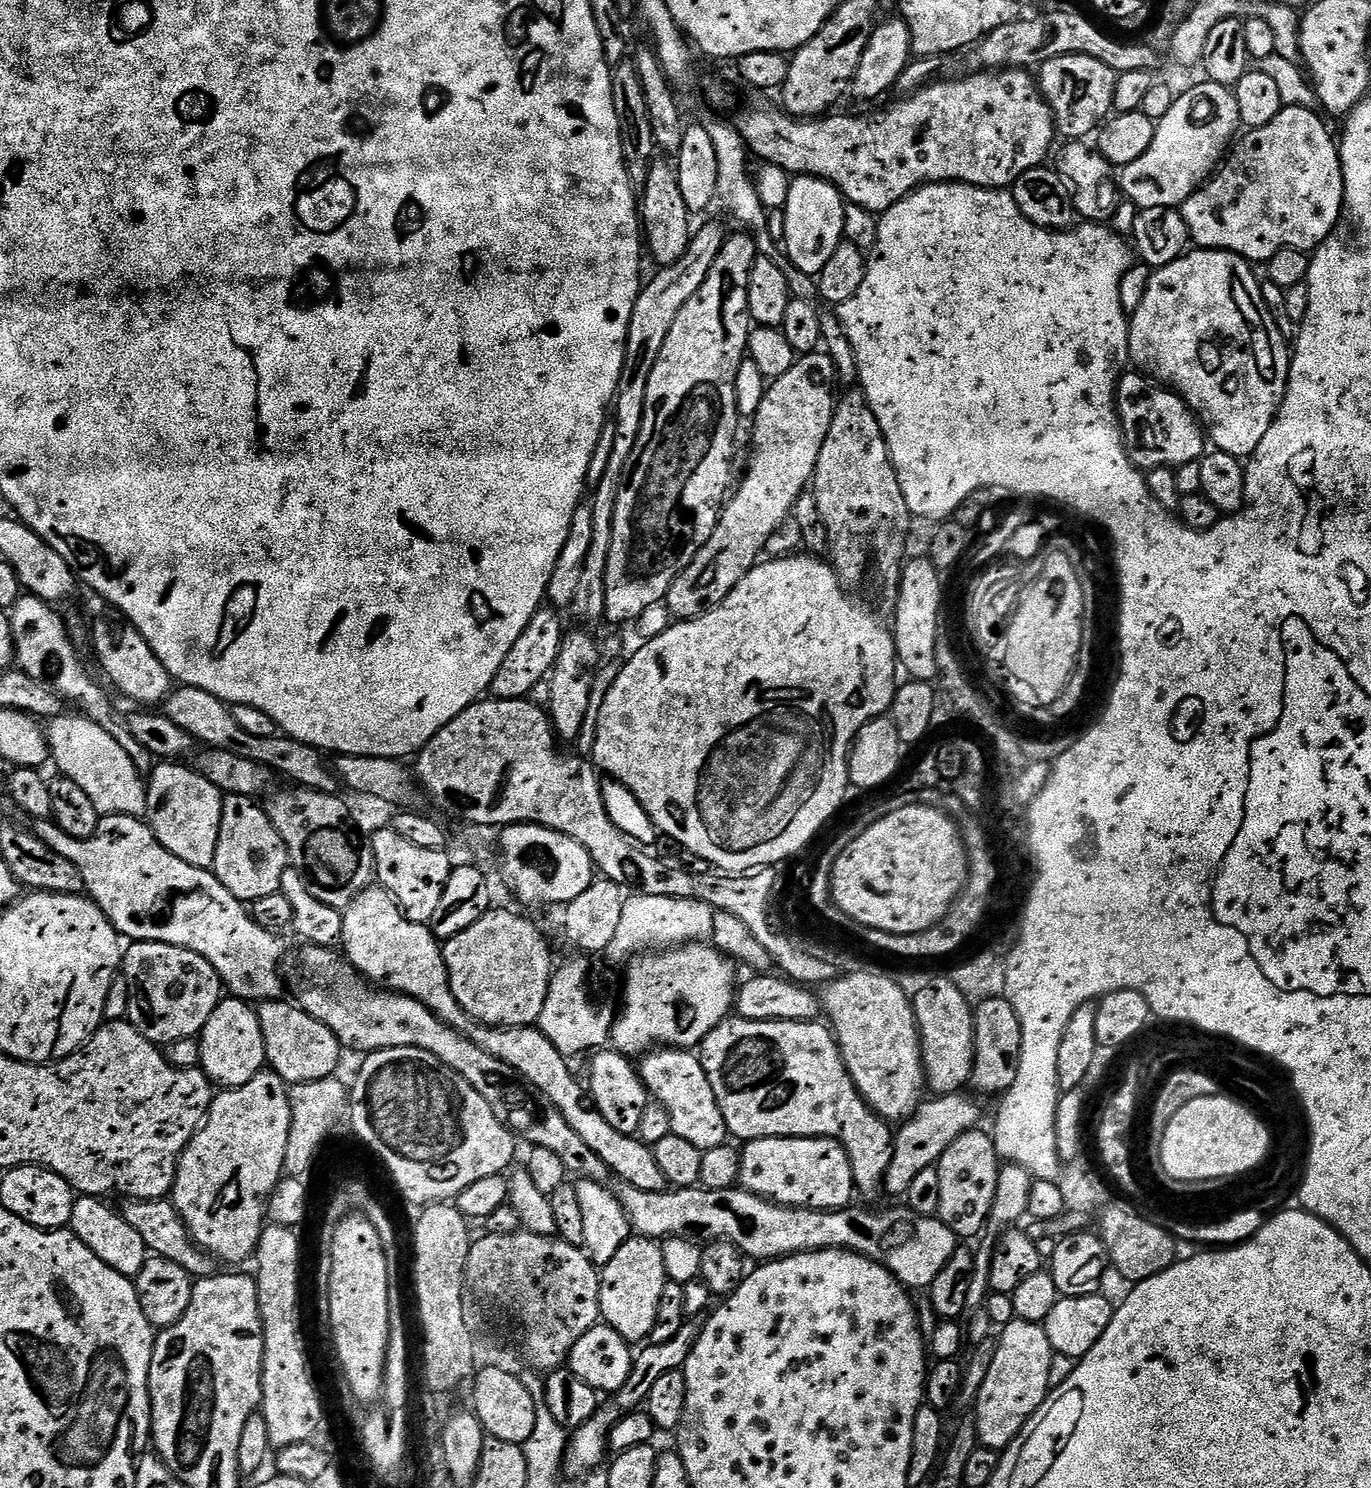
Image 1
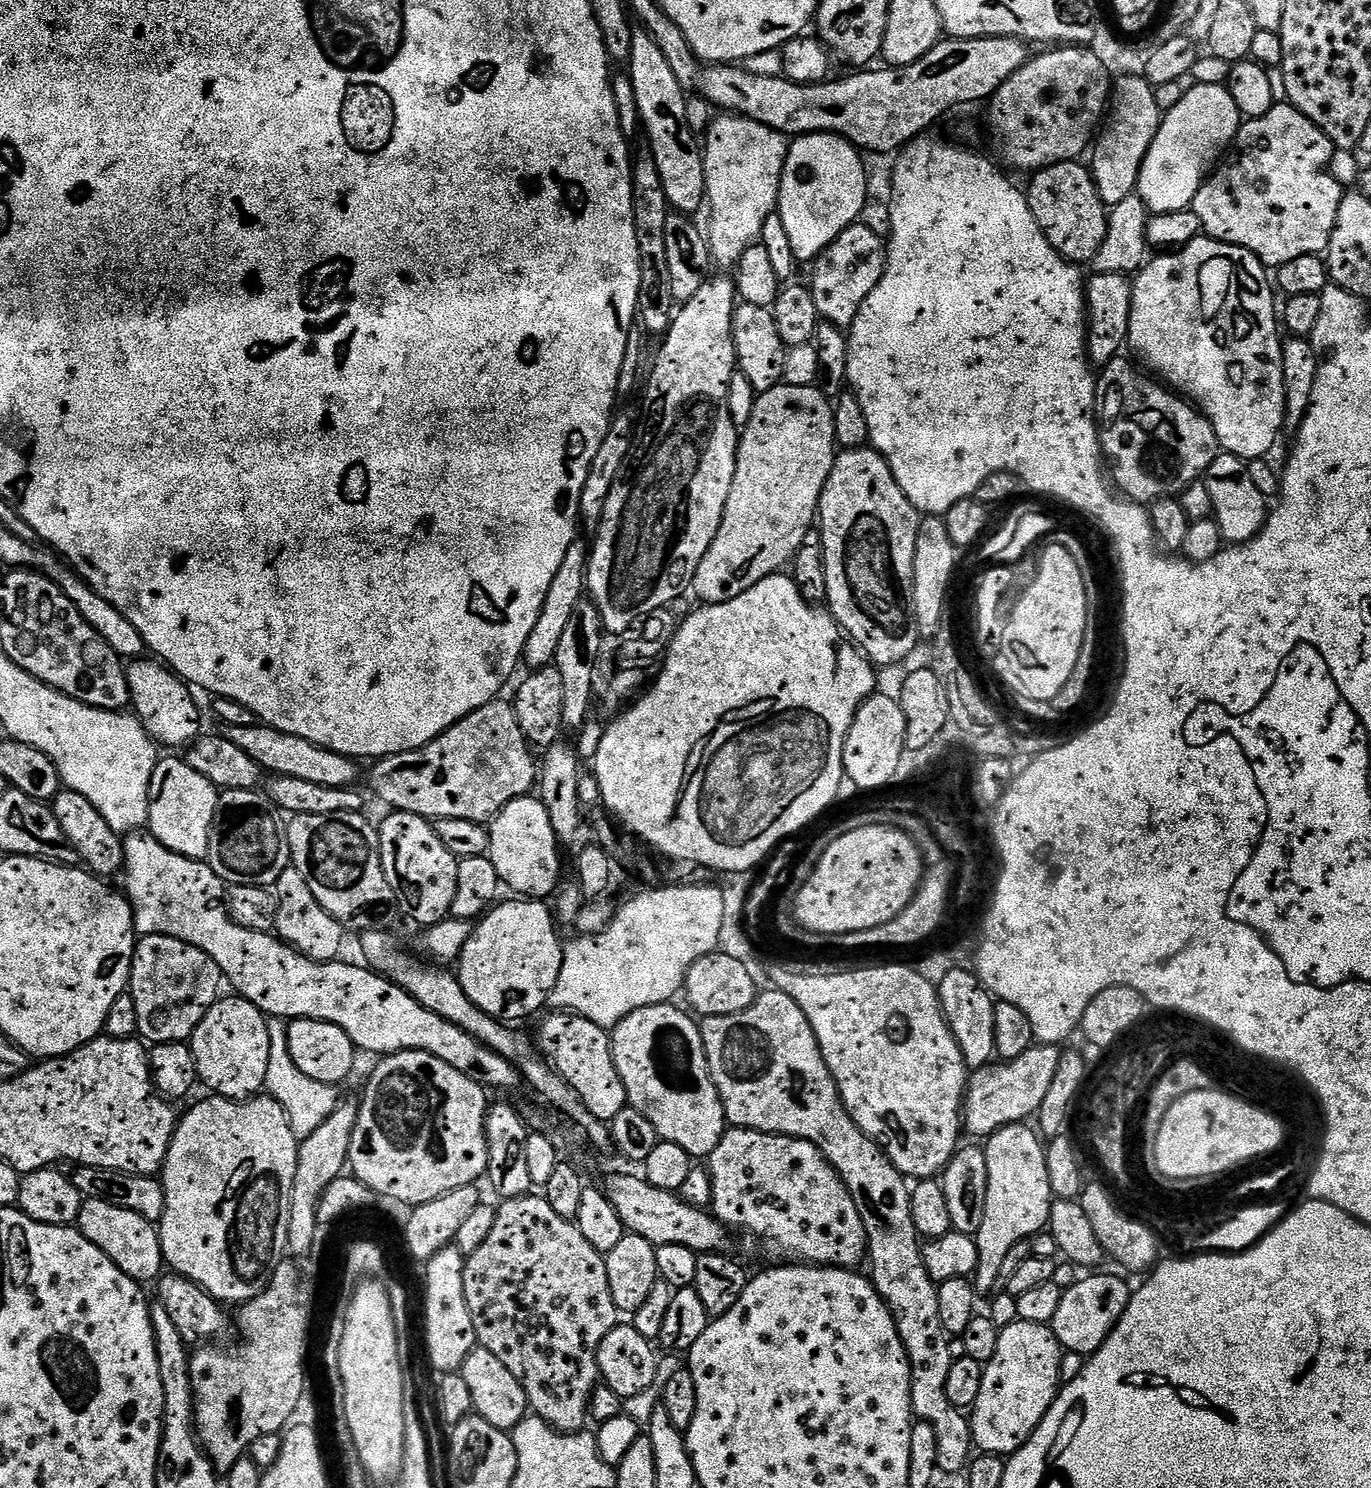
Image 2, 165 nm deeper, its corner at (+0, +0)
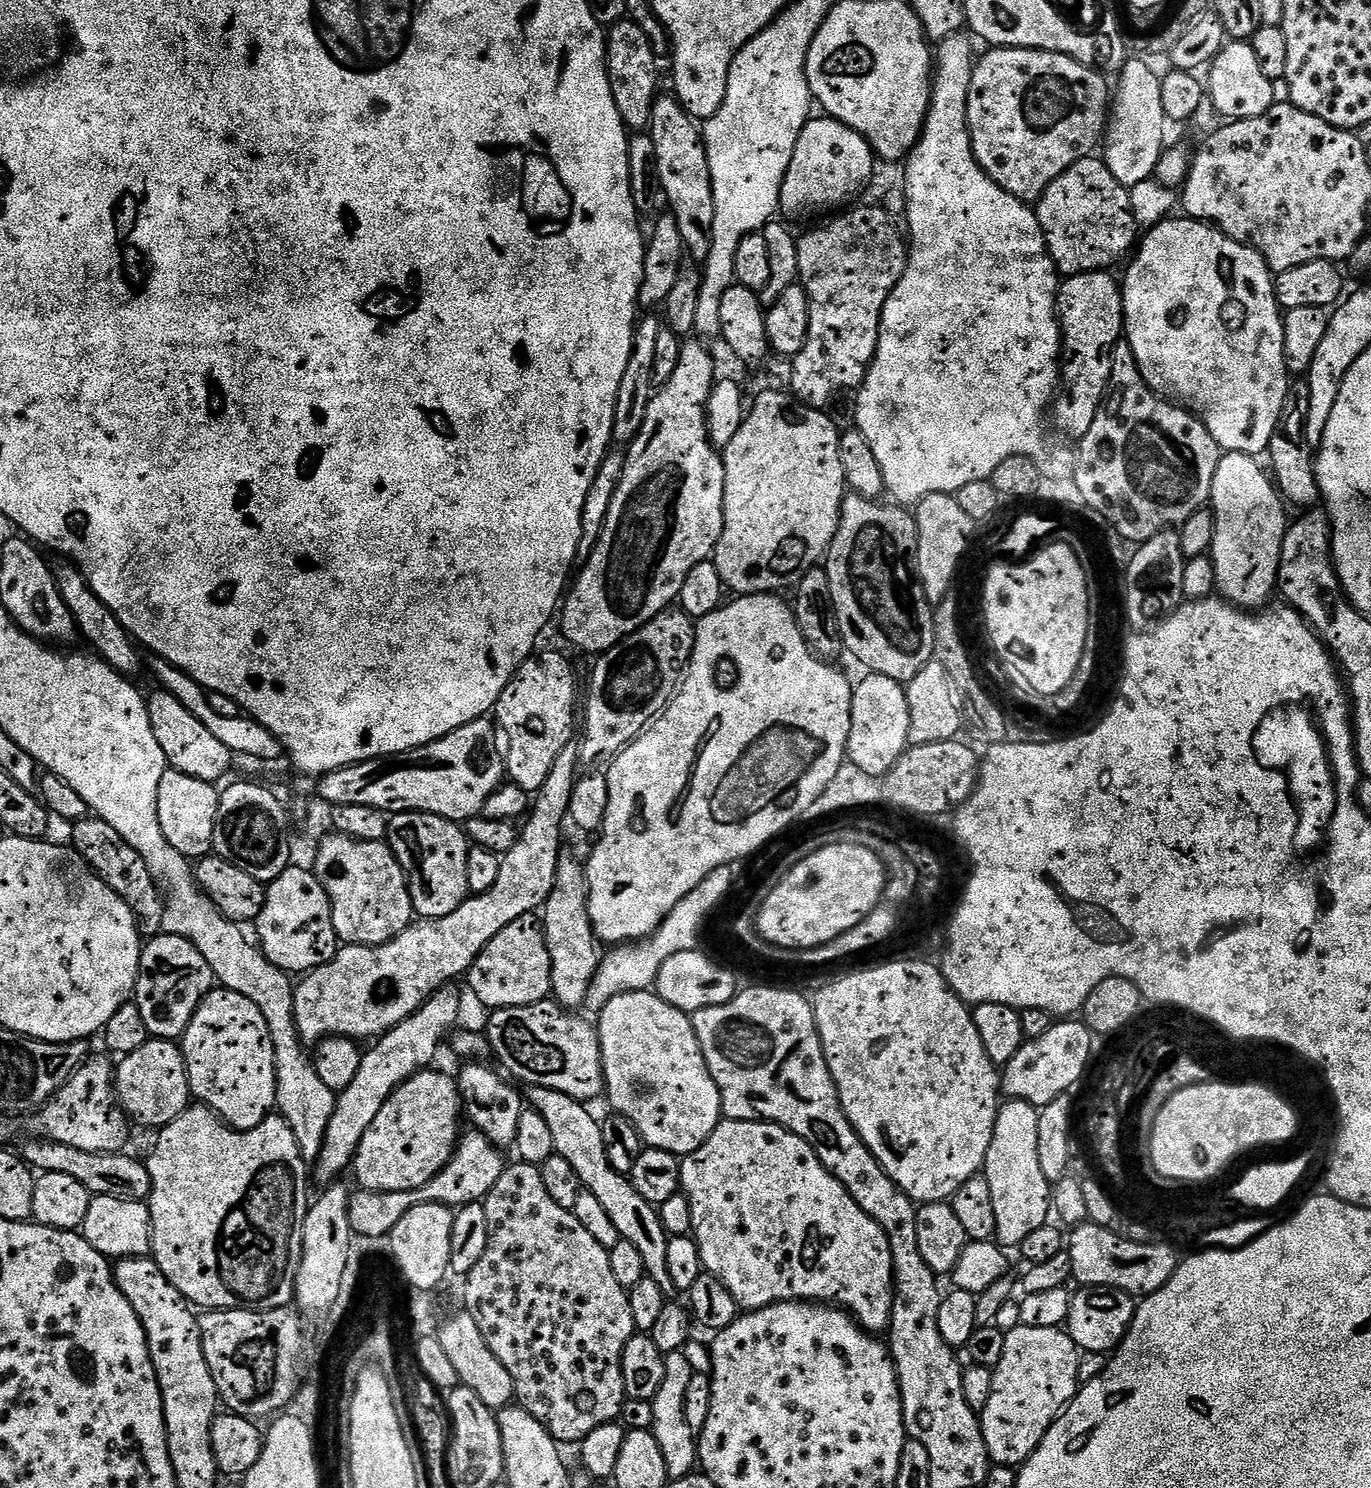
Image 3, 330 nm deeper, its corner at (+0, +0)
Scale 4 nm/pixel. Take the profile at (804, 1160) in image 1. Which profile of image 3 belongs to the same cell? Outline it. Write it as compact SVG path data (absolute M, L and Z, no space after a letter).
M721 1119L720 1125L713 1130L710 1138L698 1146L689 1156L680 1161L680 1186L684 1196L690 1202L690 1214L692 1215L691 1235L694 1237L700 1257L704 1263L704 1270L714 1278L718 1278L734 1294L734 1302L737 1309L755 1310L765 1308L771 1304L781 1304L787 1300L803 1300L829 1306L839 1306L847 1311L848 1315L864 1329L865 1332L873 1334L884 1334L888 1331L888 1324L892 1321L892 1303L894 1302L894 1289L892 1279L894 1278L894 1262L890 1254L890 1238L886 1238L886 1230L854 1202L854 1198L822 1166L818 1154L798 1134L786 1130L780 1124L769 1124L762 1120L729 1120Z

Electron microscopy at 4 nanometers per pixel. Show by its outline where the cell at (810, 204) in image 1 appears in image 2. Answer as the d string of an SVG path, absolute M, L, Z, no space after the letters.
M829 132L797 136L789 143L780 179L778 211L797 261L815 261L842 230L859 221L862 206L870 199L863 158L856 145Z

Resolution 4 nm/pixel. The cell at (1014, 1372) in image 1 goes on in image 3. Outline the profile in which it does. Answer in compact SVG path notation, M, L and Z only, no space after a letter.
M1021 1326L1006 1333L1005 1349L1002 1350L1001 1361L994 1369L994 1390L990 1394L990 1402L986 1402L986 1410L979 1413L980 1429L988 1447L988 1459L993 1465L1019 1466L1026 1463L1030 1454L1034 1454L1052 1423L1072 1403L1081 1387L1078 1378L1081 1351L1063 1327L1038 1330L1038 1326Z

